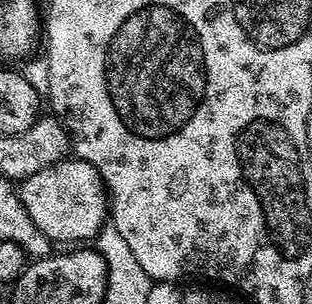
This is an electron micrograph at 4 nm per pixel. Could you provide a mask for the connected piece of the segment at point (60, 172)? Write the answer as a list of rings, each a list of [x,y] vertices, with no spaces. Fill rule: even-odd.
[[[66,158],[20,181],[19,195],[31,222],[61,246],[89,242],[107,224],[107,193],[101,176],[91,166],[76,158]],[[61,243],[61,244],[60,244]]]

